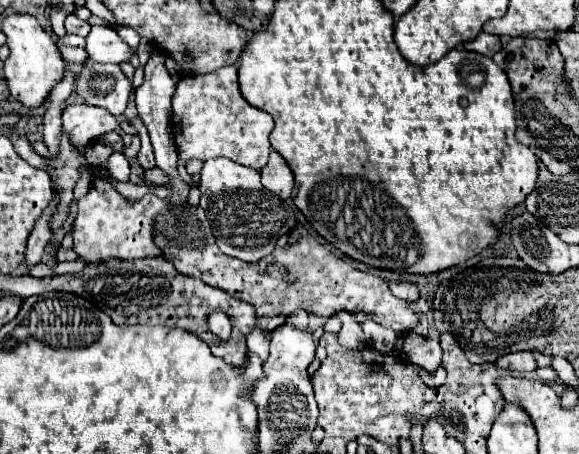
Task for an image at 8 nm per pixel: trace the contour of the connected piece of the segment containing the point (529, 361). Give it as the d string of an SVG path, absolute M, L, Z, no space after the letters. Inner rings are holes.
M531 351L507 353L497 359L497 365L503 369L513 369L513 371L535 371L537 369L537 363Z

